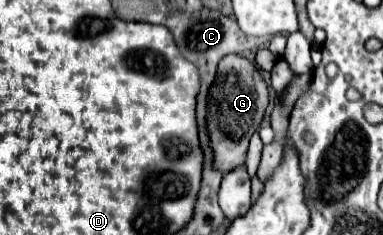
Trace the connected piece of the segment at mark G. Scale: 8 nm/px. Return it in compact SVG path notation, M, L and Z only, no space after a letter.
M226 55L216 71L216 79L208 91L208 137L214 153L214 169L220 173L244 167L250 137L258 131L270 95L258 67L240 55Z

